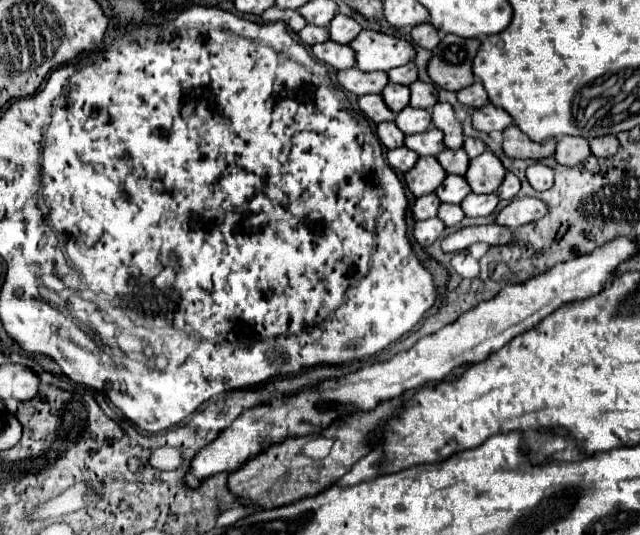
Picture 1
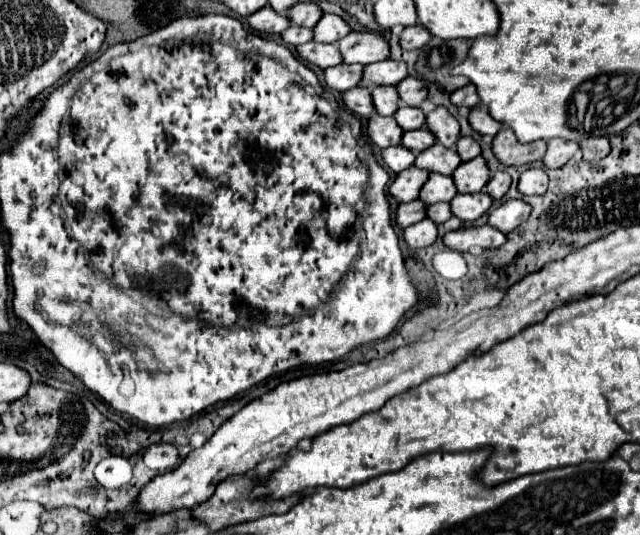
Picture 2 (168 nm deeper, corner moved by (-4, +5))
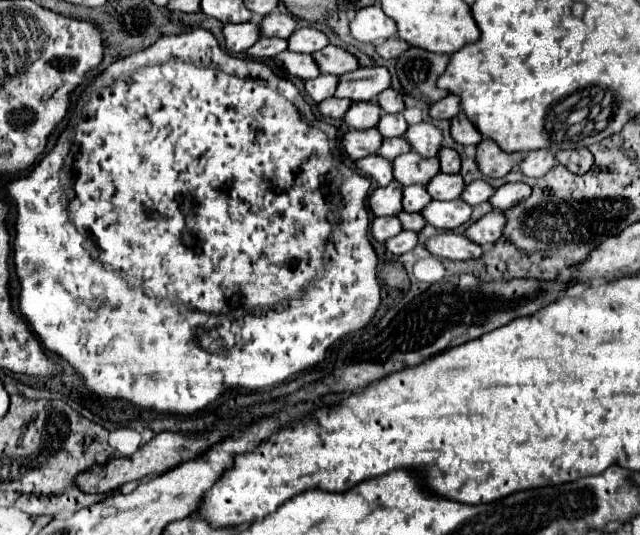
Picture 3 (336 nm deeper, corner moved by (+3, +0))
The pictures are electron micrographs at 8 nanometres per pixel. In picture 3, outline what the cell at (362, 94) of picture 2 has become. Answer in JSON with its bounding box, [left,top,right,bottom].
[318,98,350,118]

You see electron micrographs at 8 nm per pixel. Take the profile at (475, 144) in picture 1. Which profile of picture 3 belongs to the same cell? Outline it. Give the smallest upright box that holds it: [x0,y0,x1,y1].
[438,148,460,174]

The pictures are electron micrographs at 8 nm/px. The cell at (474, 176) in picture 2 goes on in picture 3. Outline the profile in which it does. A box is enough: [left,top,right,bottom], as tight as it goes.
[426,174,464,200]

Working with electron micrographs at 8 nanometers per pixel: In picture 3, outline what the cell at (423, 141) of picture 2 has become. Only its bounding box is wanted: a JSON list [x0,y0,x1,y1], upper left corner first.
[376,138,412,160]

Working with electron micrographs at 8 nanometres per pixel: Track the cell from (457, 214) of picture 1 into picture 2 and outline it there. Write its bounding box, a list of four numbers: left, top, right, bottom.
[427,203,453,223]

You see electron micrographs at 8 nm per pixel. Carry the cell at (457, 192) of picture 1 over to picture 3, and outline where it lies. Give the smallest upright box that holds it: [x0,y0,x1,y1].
[402,186,430,212]

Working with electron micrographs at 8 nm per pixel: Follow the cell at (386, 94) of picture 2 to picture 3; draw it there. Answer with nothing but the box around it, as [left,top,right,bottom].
[344,100,380,130]

